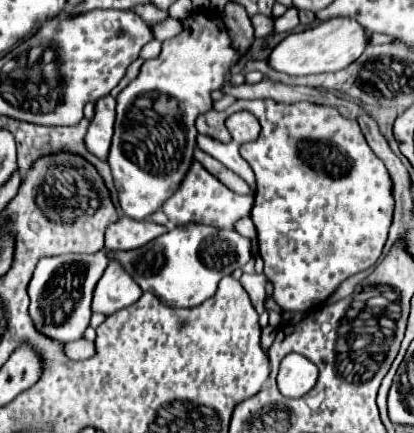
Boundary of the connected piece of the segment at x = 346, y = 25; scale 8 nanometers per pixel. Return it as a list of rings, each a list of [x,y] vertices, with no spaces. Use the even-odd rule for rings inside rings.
[[[330,18],[326,22],[320,22],[314,28],[300,30],[288,34],[270,54],[268,64],[276,72],[286,72],[288,76],[310,76],[310,74],[322,74],[322,72],[338,72],[352,64],[366,48],[368,34],[366,30],[352,18]]]

